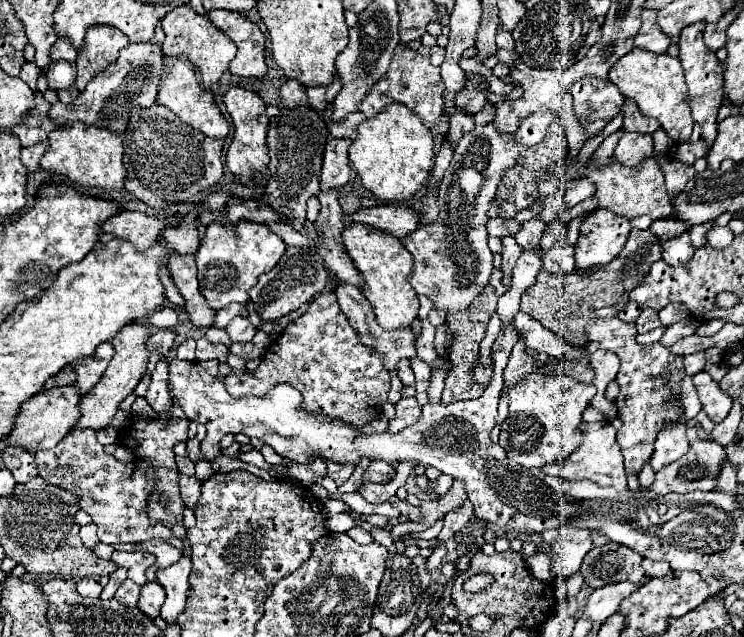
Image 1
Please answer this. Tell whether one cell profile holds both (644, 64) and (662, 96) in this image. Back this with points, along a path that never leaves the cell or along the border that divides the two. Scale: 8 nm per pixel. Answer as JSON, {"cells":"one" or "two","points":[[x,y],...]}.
{"cells":"one","points":[[660,86]]}

